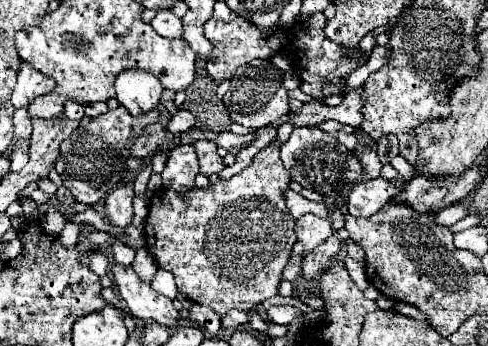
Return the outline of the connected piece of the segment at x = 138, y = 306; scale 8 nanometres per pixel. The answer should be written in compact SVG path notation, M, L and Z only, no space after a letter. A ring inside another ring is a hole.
M114 263L112 275L120 291L120 297L126 301L126 307L132 317L140 321L154 321L168 327L178 325L178 311L172 307L172 301L156 293L150 281L142 281L132 267Z

